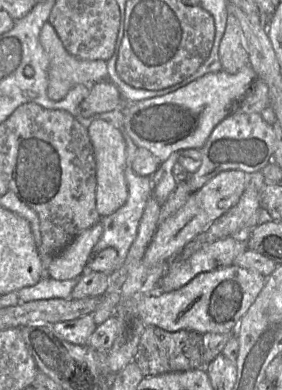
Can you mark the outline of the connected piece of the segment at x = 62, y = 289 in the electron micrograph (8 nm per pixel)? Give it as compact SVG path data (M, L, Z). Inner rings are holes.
M51 277L41 278L35 285L23 287L17 292L19 303L70 298L79 278L69 280L56 280Z

